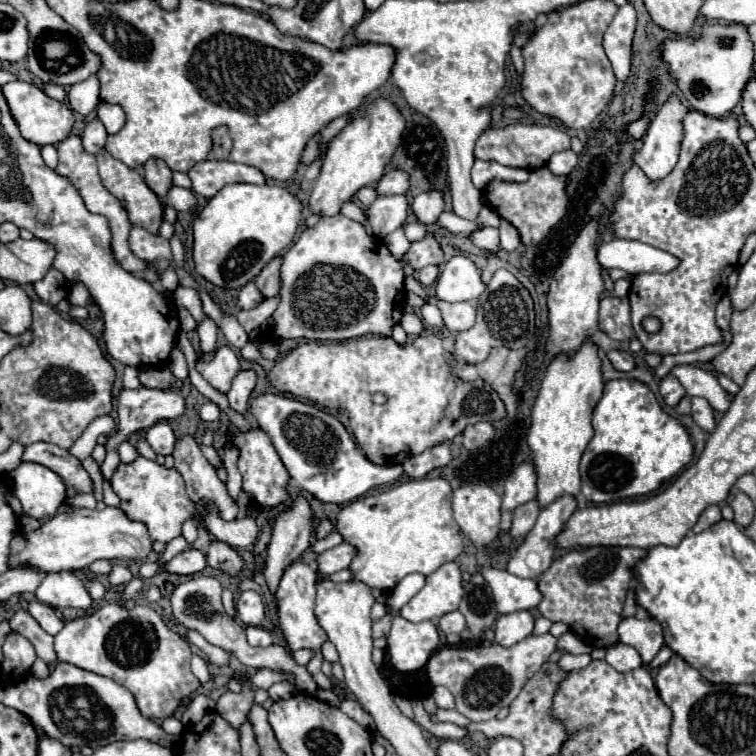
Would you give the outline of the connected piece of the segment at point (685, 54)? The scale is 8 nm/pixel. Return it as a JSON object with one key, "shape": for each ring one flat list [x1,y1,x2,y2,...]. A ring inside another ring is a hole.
{"shape":[[704,23,698,37,668,37,662,41,662,61,668,63,668,73,680,89,682,97,700,113,710,117,728,115,738,101,742,99,742,91,752,77,754,71,754,43,750,39,746,25,720,25,720,23]]}

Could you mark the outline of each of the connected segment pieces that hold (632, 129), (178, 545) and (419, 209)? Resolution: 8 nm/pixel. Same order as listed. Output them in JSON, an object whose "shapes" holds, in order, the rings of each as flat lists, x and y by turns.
{"shapes":[[[646,115,646,117,642,117,640,121,630,123,628,133,626,133,626,137,624,137,622,141,628,141,630,137,634,137,634,139,642,139,642,137,644,137,644,133,646,133,646,129,648,129,648,115]],[[176,537,174,541,170,541,168,545,166,545,166,551,160,555,160,559,158,559,158,565,160,565,160,569,158,569,158,573,162,571,162,567,164,567,164,563,168,563,174,555,178,555,178,553,182,553,184,549,188,547,188,543,186,543,186,539,184,537]],[[434,191,420,193,420,195,414,197,410,209,412,209,414,217,418,219,418,223,430,225,444,211,444,201,442,201,442,195,440,193,434,193]]]}

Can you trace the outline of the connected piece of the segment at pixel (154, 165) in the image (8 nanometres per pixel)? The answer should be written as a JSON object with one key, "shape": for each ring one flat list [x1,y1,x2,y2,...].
{"shape":[[150,159,146,165,144,165,144,179,146,179,146,185,158,195,158,199,162,201,162,205,166,203,166,195,172,187,172,171,168,169,168,165,164,161,158,161,158,159]]}

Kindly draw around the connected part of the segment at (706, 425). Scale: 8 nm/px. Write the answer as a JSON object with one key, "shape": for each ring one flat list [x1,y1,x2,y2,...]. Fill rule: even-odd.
{"shape":[[694,397,692,399,692,419,696,421,698,427,702,427,704,431,714,431,714,409,710,407,710,403,702,397]]}

